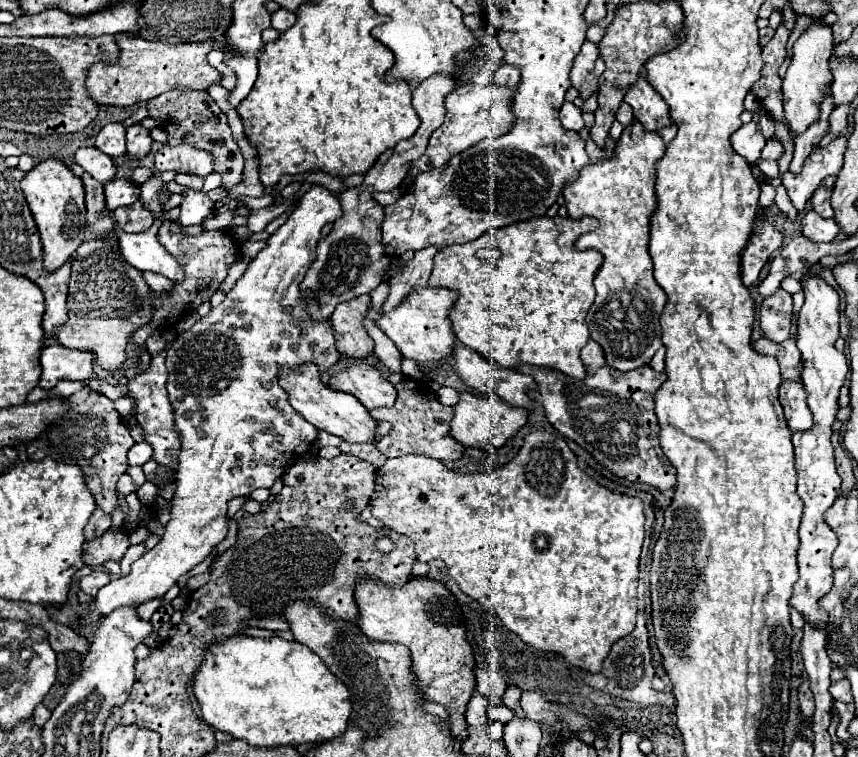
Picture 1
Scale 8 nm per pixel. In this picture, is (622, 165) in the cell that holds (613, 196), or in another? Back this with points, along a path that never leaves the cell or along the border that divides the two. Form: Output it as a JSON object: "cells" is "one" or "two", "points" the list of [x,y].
{"cells":"one","points":[[619,179]]}

